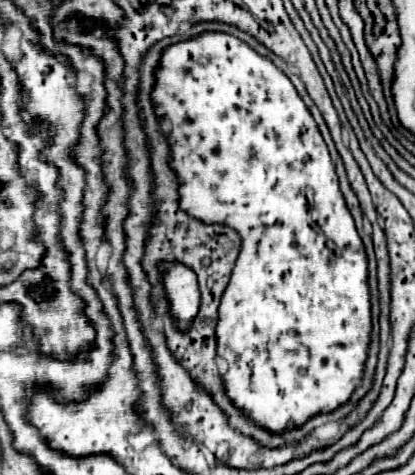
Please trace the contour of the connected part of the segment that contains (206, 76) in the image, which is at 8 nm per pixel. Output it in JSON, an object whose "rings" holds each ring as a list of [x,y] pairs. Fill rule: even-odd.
{"rings":[[[203,33],[191,41],[171,45],[163,51],[161,65],[157,67],[157,85],[153,89],[153,101],[155,101],[155,113],[161,119],[167,119],[173,123],[173,129],[167,135],[167,139],[173,149],[171,167],[177,171],[177,177],[179,177],[179,193],[183,195],[183,207],[189,207],[189,213],[199,215],[203,223],[227,223],[229,227],[235,227],[235,231],[239,231],[243,239],[235,273],[231,275],[231,281],[219,305],[217,339],[219,339],[219,357],[225,357],[229,363],[229,371],[223,375],[227,395],[257,425],[271,431],[285,431],[285,425],[289,421],[297,427],[317,413],[337,409],[341,403],[345,403],[351,397],[355,387],[361,383],[363,363],[367,361],[367,347],[371,339],[367,257],[365,257],[361,237],[351,219],[351,213],[347,211],[345,199],[339,191],[339,179],[335,175],[335,167],[331,163],[327,145],[319,135],[319,129],[315,127],[315,121],[307,111],[303,99],[295,91],[293,83],[267,57],[257,55],[241,39],[227,33]]]}

